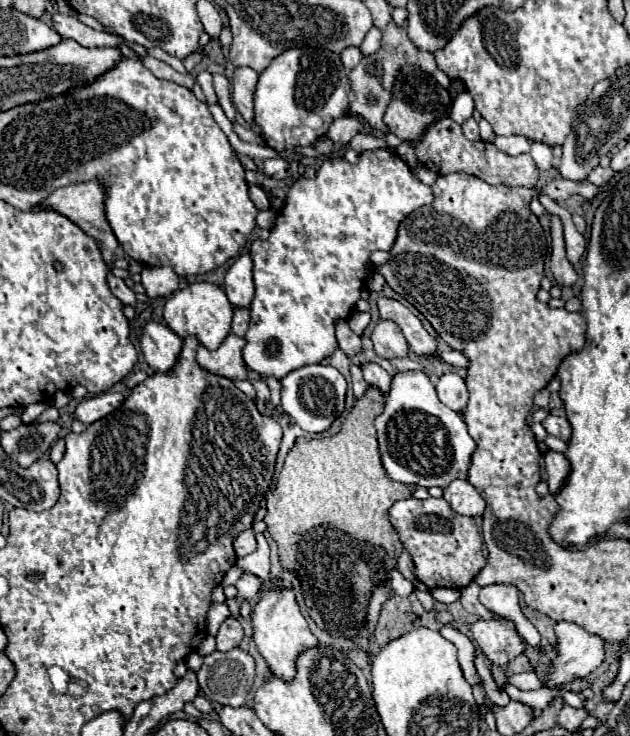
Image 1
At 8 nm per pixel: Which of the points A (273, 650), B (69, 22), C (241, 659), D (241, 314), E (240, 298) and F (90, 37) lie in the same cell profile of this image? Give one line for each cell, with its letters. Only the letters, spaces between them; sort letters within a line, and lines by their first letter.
A
B F
C
D
E

